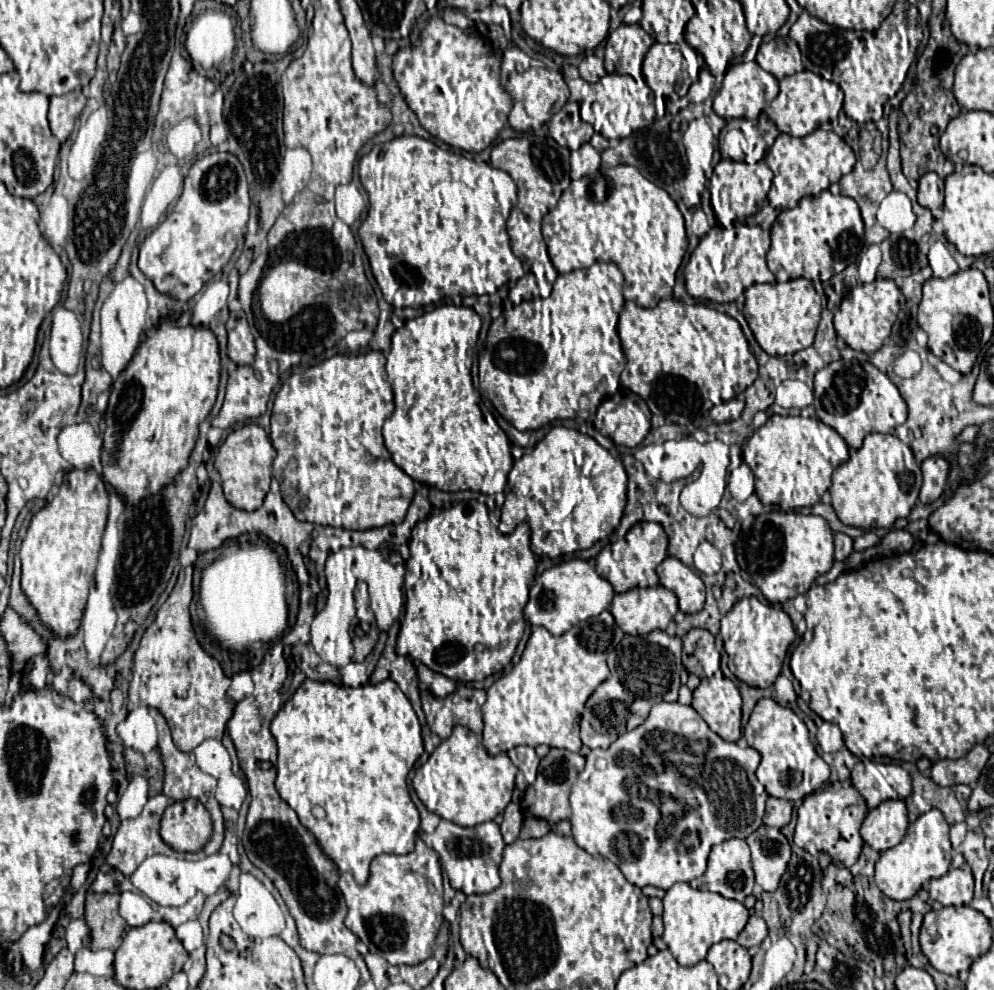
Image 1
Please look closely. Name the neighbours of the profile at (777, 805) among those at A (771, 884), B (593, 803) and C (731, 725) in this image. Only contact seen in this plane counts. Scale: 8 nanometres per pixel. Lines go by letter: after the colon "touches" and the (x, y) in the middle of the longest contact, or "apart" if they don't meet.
A: touches (771, 826)
B: touches (765, 809)
C: apart

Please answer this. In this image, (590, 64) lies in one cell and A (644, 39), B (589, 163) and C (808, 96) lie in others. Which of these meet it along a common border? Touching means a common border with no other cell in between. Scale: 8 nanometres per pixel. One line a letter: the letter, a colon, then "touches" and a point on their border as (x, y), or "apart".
A: touches (603, 61)
B: apart
C: apart

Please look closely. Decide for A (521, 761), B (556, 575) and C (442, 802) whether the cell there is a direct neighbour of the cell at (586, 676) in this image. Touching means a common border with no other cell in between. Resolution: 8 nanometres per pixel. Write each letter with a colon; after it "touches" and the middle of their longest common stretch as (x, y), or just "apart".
A: touches (521, 745)
B: touches (571, 627)
C: touches (487, 751)

